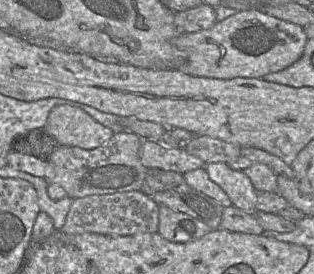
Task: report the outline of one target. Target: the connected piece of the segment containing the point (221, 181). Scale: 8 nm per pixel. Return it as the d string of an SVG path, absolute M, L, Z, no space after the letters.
M209 163L205 169L212 181L228 195L232 205L248 212L255 212L259 192L250 178L240 170L230 168L227 163Z

